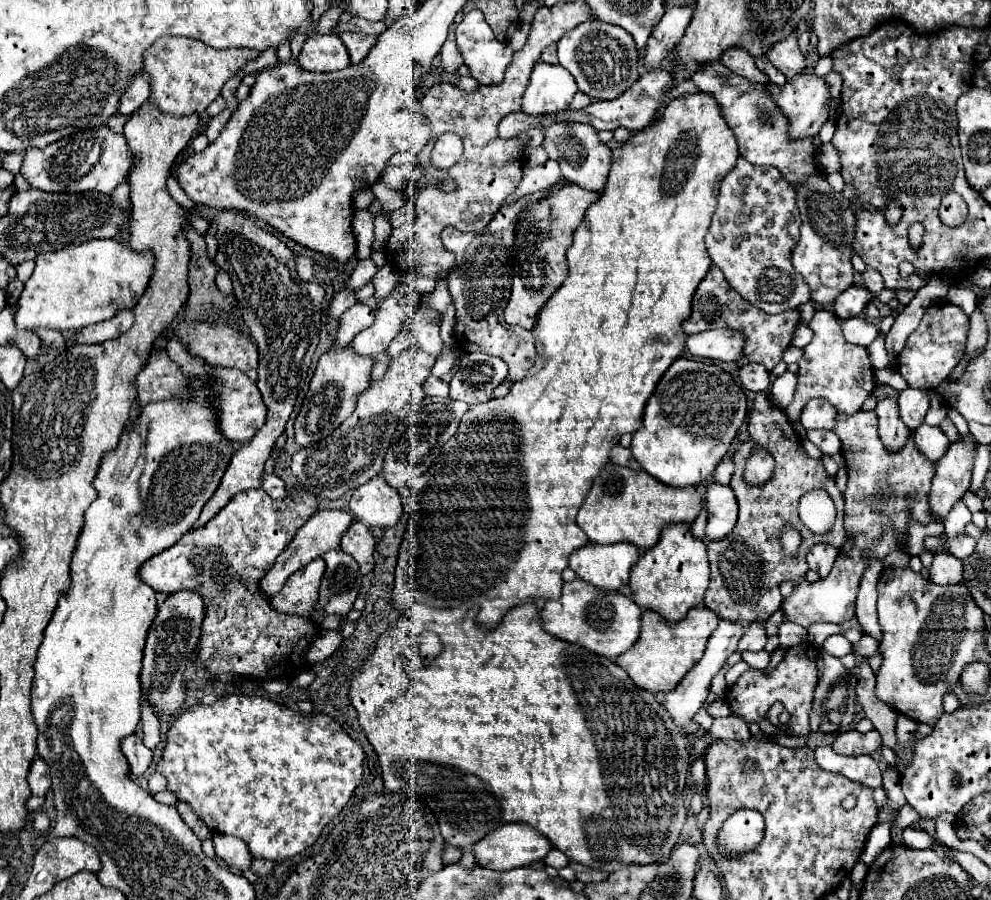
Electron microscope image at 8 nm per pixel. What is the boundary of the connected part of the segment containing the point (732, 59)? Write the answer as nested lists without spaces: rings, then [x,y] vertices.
[[[729,49],[729,51],[725,51],[723,57],[721,57],[721,63],[723,63],[727,69],[731,69],[733,73],[745,77],[747,81],[761,83],[761,85],[767,85],[767,81],[769,81],[769,79],[765,77],[765,73],[757,69],[757,65],[755,65],[755,61],[751,59],[751,55],[745,53],[743,49]]]

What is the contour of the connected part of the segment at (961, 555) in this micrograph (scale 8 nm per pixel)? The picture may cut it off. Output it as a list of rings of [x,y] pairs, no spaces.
[[[963,499],[953,507],[947,521],[943,521],[945,531],[943,537],[927,537],[925,547],[927,551],[935,553],[939,549],[945,549],[945,553],[955,555],[957,559],[965,559],[975,549],[975,539],[965,535],[965,525],[971,521],[971,511],[965,507]]]

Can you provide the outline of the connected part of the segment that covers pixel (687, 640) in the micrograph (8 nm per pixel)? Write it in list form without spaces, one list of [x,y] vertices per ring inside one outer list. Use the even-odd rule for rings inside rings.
[[[705,607],[691,609],[691,613],[687,613],[687,617],[679,623],[669,623],[659,613],[645,609],[641,615],[641,633],[637,643],[627,653],[615,657],[613,661],[619,663],[619,667],[623,667],[625,673],[641,689],[649,693],[669,693],[703,657],[707,639],[717,627],[717,623],[719,623],[717,615],[713,611],[707,611]]]

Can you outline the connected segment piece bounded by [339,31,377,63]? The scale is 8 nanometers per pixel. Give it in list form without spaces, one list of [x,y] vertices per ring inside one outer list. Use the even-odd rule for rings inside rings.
[[[351,31],[339,33],[339,37],[351,55],[351,63],[361,63],[377,41],[377,37],[367,37],[363,33],[351,33]]]

